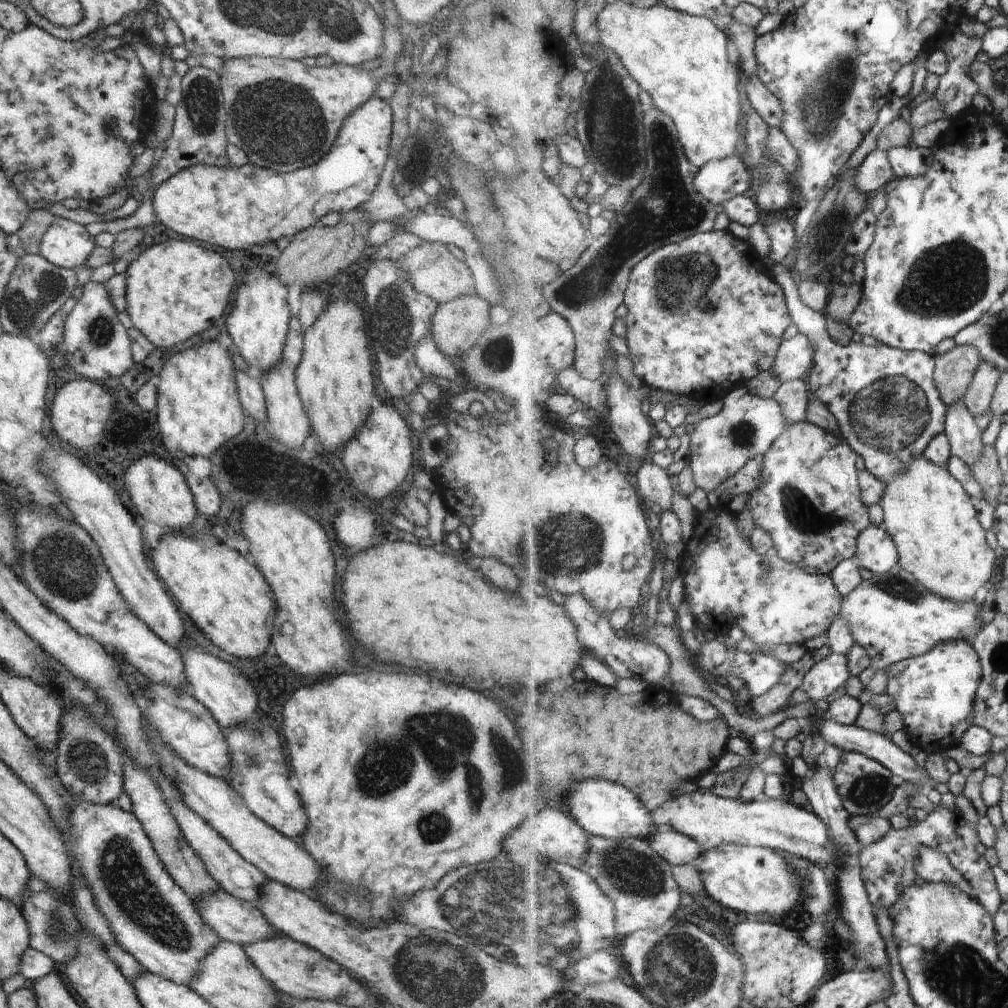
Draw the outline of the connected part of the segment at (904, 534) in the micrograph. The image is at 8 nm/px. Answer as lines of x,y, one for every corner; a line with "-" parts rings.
925,455
916,458
896,481
887,484
881,507
884,510
884,526
899,547
900,565
927,587
933,594
953,602
974,601
980,590
993,586
1000,570
1001,557
988,542
986,528
978,518
978,510
962,482
947,467
932,463

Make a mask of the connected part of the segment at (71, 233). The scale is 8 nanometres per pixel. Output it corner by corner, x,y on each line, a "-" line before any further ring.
56,217
42,236
40,256
54,266
74,270
86,263
95,246
84,225

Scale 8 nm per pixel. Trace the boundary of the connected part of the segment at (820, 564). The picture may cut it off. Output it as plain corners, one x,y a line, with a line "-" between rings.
809,421
787,429
769,448
763,460
762,485
750,495
747,505
755,525
770,532
775,539
775,549
782,557
812,573
832,575
845,561
859,554
860,536
873,525
870,508
863,500
862,473
856,460
855,448
844,437

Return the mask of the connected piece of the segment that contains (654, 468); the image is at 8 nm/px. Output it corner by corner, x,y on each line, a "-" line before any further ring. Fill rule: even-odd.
644,462
637,473
638,486
645,500
652,500
660,505
662,510
672,509
674,501
674,486
668,470
656,462

